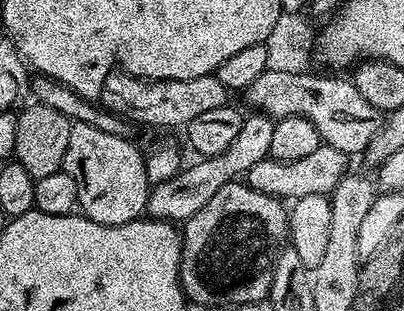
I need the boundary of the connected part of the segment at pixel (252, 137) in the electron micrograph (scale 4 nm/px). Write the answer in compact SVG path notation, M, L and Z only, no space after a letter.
M248 113L241 124L241 132L237 132L237 140L233 140L233 144L229 144L225 152L212 158L200 157L195 160L199 162L193 163L192 166L184 165L171 179L152 185L147 195L146 213L150 217L172 224L182 224L197 216L197 212L201 212L201 208L205 208L205 204L209 204L209 199L216 192L221 192L225 184L246 175L247 170L253 168L253 164L257 164L257 160L270 155L269 143L273 141L275 123L276 119L270 118L267 114Z

